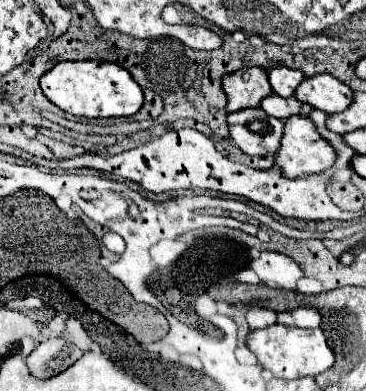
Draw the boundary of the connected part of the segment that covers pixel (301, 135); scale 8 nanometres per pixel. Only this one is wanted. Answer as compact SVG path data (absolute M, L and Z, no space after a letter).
M295 115L291 119L285 119L285 133L283 133L283 139L281 139L281 149L275 155L277 167L281 167L285 177L299 179L299 177L321 173L321 171L333 167L335 159L337 159L337 151L331 147L329 141L325 141L317 133L317 127L315 127L315 123L309 117Z

